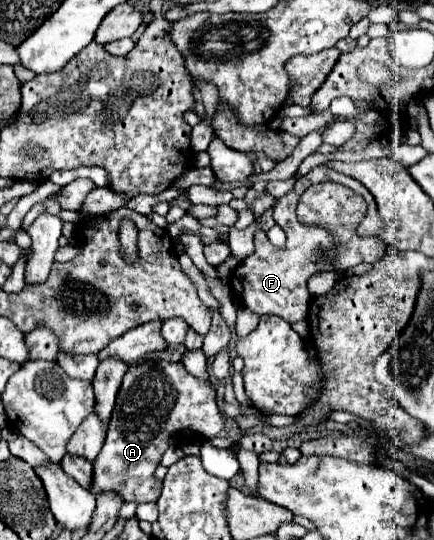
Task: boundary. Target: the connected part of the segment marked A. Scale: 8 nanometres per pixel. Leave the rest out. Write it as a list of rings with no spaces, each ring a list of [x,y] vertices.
[[[147,360],[139,362],[137,366],[129,366],[123,384],[117,392],[117,402],[111,414],[107,440],[103,444],[103,450],[99,454],[99,460],[95,460],[95,490],[93,494],[99,494],[99,490],[119,490],[127,502],[157,502],[161,494],[161,484],[155,480],[153,472],[159,466],[161,454],[169,446],[181,446],[183,442],[189,442],[197,436],[197,440],[211,440],[219,436],[219,432],[225,428],[225,418],[217,408],[215,402],[215,386],[197,380],[191,376],[181,362],[169,362],[169,360]]]

